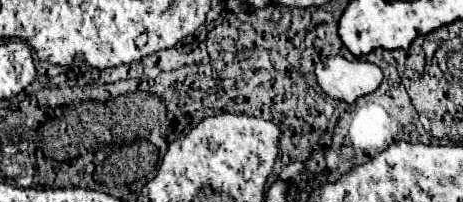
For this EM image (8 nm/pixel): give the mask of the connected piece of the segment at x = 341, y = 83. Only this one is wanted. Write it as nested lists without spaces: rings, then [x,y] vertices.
[[[331,56],[315,68],[317,82],[331,98],[353,104],[357,98],[367,96],[383,82],[383,72],[371,62],[349,62],[343,56]]]

